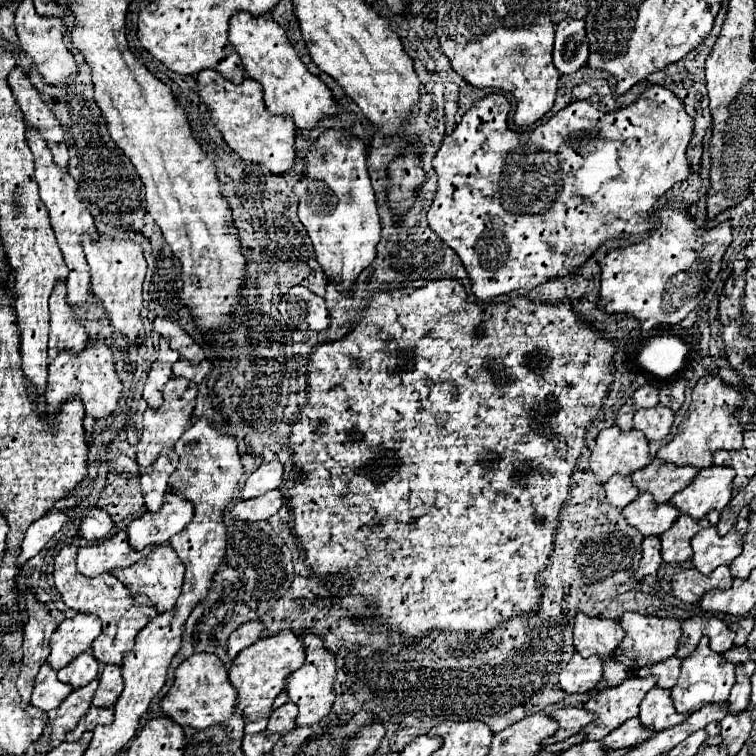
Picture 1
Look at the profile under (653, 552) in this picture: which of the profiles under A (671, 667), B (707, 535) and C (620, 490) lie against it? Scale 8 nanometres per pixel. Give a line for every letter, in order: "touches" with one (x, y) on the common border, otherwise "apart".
A: apart
B: apart
C: apart

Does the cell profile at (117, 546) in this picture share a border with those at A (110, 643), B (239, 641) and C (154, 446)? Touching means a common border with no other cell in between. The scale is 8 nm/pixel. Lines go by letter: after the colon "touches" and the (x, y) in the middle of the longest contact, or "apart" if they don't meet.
A: touches (81, 572)
B: apart
C: apart

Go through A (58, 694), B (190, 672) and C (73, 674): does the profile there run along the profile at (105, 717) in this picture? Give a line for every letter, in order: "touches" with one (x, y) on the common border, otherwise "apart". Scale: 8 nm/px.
A: apart
B: apart
C: apart

